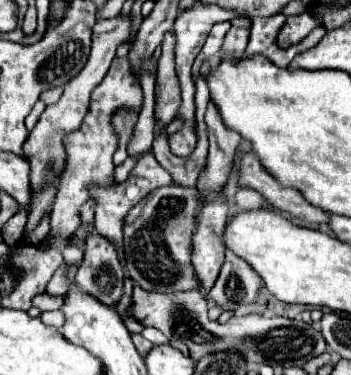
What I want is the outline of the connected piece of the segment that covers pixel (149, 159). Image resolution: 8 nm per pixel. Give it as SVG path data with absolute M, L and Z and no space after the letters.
M144 154L136 166L132 168L132 172L128 174L128 180L122 184L114 184L114 186L92 186L90 188L90 200L96 202L96 216L94 216L94 226L96 232L100 232L102 236L110 238L116 246L118 246L118 254L122 258L122 226L124 226L124 216L128 212L128 208L136 206L144 196L148 196L148 192L160 188L160 186L168 186L172 184L172 176L168 170L164 170L158 160L154 158L154 154Z

